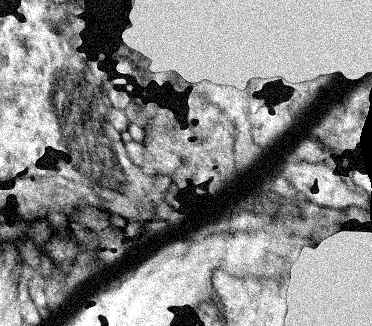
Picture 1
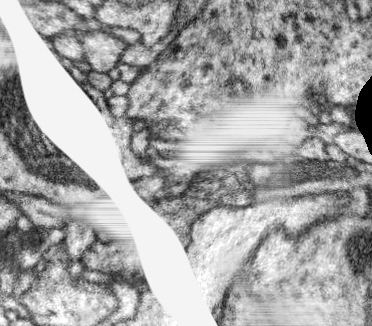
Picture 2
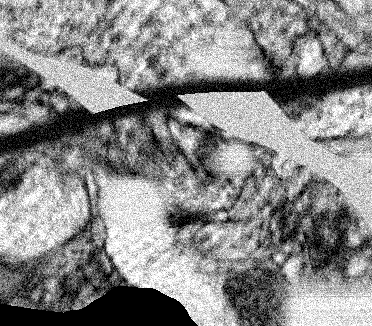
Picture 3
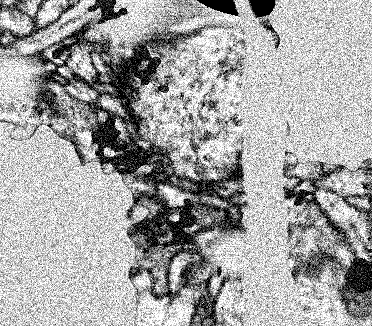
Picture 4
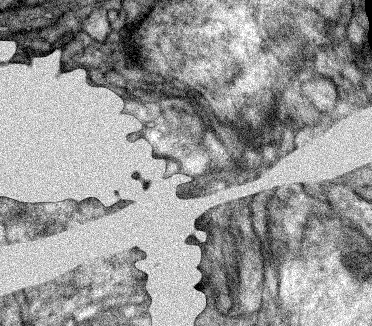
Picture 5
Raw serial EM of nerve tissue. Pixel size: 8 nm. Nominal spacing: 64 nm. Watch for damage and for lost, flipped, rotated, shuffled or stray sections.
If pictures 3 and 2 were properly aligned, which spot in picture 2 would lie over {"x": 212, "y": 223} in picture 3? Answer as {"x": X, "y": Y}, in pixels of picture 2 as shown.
{"x": 104, "y": 284}

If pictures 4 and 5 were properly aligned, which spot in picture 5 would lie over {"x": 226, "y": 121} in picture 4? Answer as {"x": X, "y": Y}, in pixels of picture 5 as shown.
{"x": 257, "y": 53}

